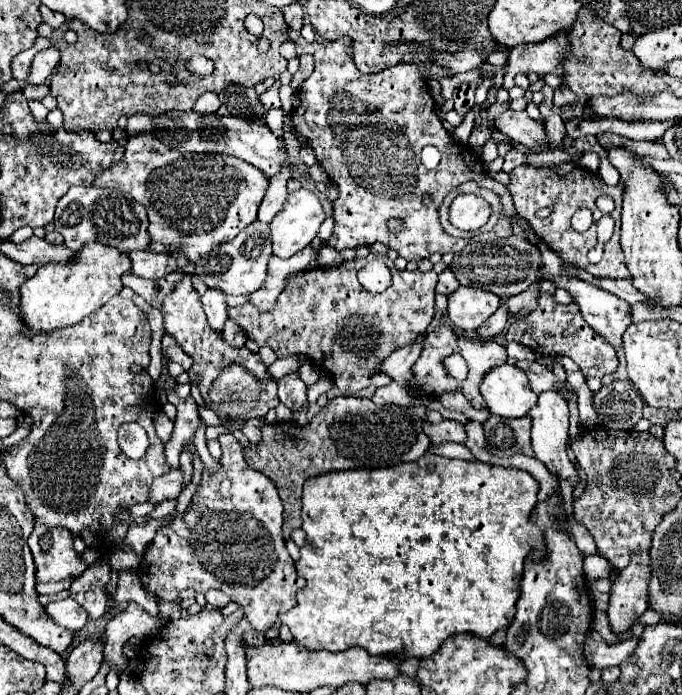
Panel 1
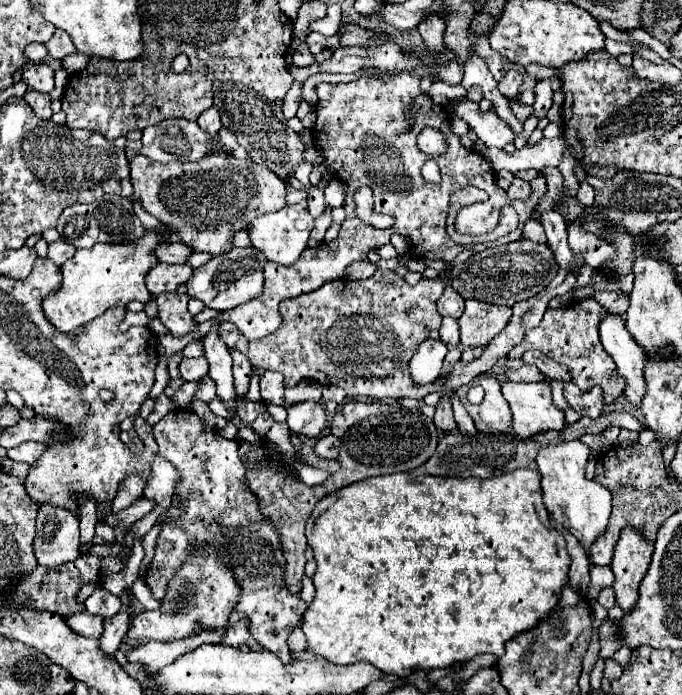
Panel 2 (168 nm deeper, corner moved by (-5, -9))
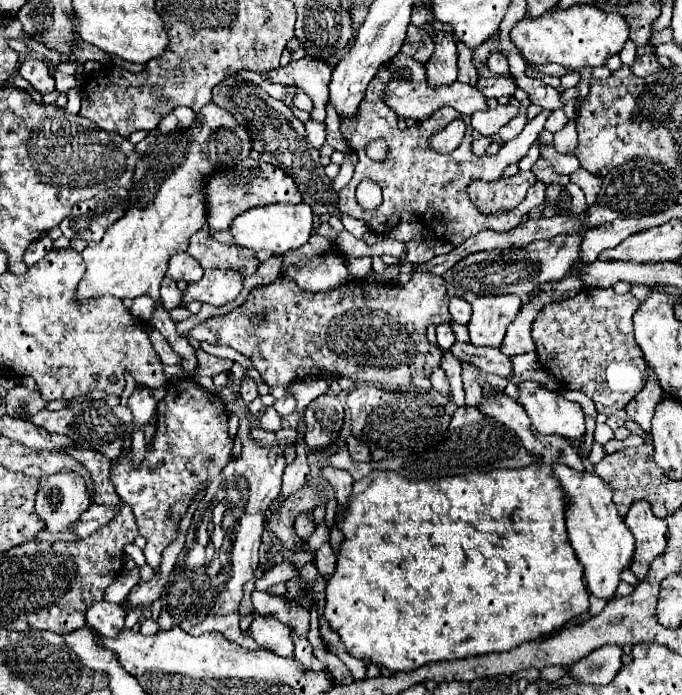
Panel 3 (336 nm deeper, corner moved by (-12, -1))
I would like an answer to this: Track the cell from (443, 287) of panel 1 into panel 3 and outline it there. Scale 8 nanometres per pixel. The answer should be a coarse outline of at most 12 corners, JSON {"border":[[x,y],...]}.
{"border":[[450,298],[452,320],[468,324],[472,308],[462,298]]}

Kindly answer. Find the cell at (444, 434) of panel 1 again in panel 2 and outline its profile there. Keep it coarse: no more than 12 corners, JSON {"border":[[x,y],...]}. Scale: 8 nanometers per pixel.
{"border":[[441,396],[435,426],[443,432],[455,430],[451,400]]}

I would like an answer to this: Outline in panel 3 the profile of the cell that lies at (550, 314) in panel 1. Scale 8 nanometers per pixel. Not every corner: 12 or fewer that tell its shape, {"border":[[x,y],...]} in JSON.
{"border":[[582,288],[532,324],[544,370],[596,410],[646,384],[640,300]]}

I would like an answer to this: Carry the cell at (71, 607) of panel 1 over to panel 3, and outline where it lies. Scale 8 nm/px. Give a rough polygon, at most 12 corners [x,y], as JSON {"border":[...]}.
{"border":[[96,602],[86,624],[104,638],[118,638],[124,606]]}

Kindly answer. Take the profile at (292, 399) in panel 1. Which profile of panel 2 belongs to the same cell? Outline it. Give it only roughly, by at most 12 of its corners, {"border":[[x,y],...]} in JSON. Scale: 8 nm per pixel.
{"border":[[317,402],[287,408],[295,434],[317,438],[327,428]]}

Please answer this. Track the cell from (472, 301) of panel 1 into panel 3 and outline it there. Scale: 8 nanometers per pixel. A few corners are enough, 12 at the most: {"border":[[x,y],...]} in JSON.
{"border":[[518,296],[472,302],[470,342],[500,346],[520,312]]}

